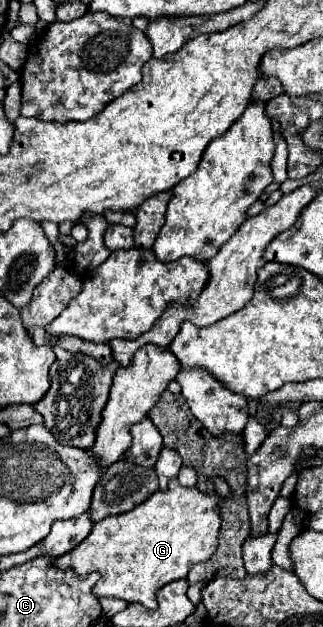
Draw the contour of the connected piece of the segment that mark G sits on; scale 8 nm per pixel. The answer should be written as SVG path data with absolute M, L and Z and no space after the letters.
M174 478L166 492L154 492L138 508L96 522L78 548L56 560L56 568L72 568L80 576L100 572L100 580L94 586L98 598L122 598L154 610L156 592L164 584L186 578L194 564L210 560L216 552L222 524L216 504L218 496L210 496L198 488L186 488Z

